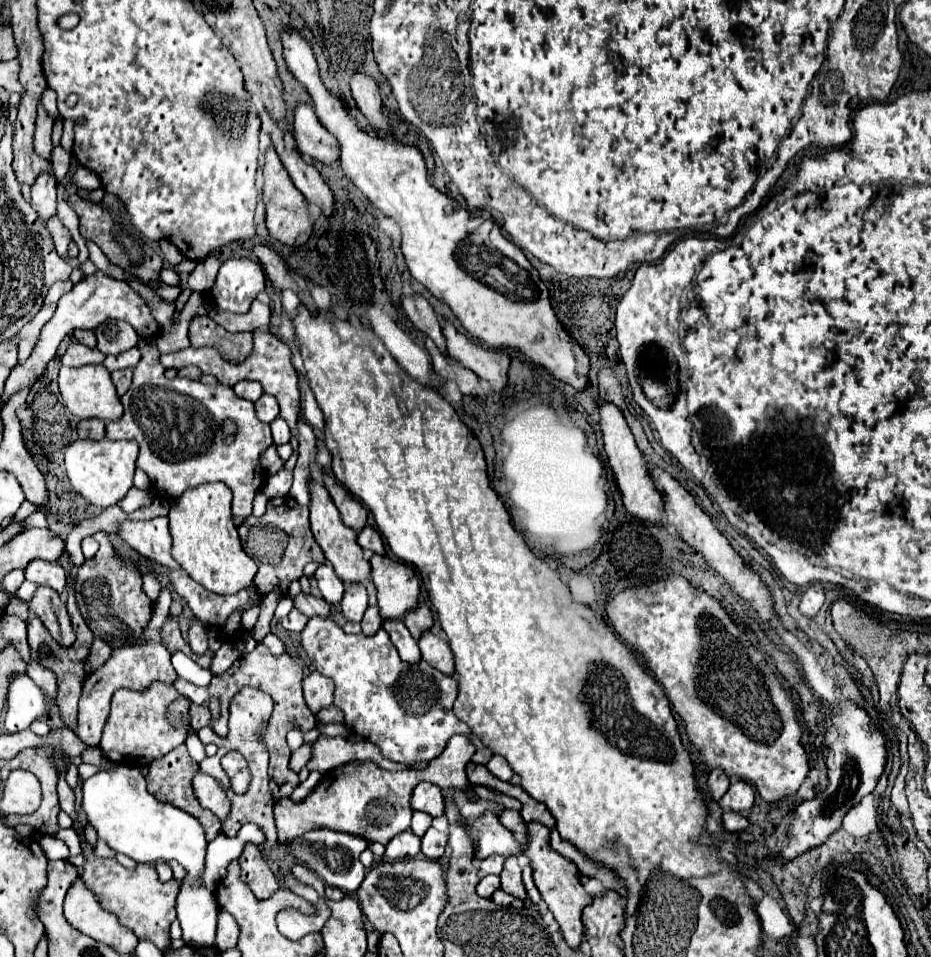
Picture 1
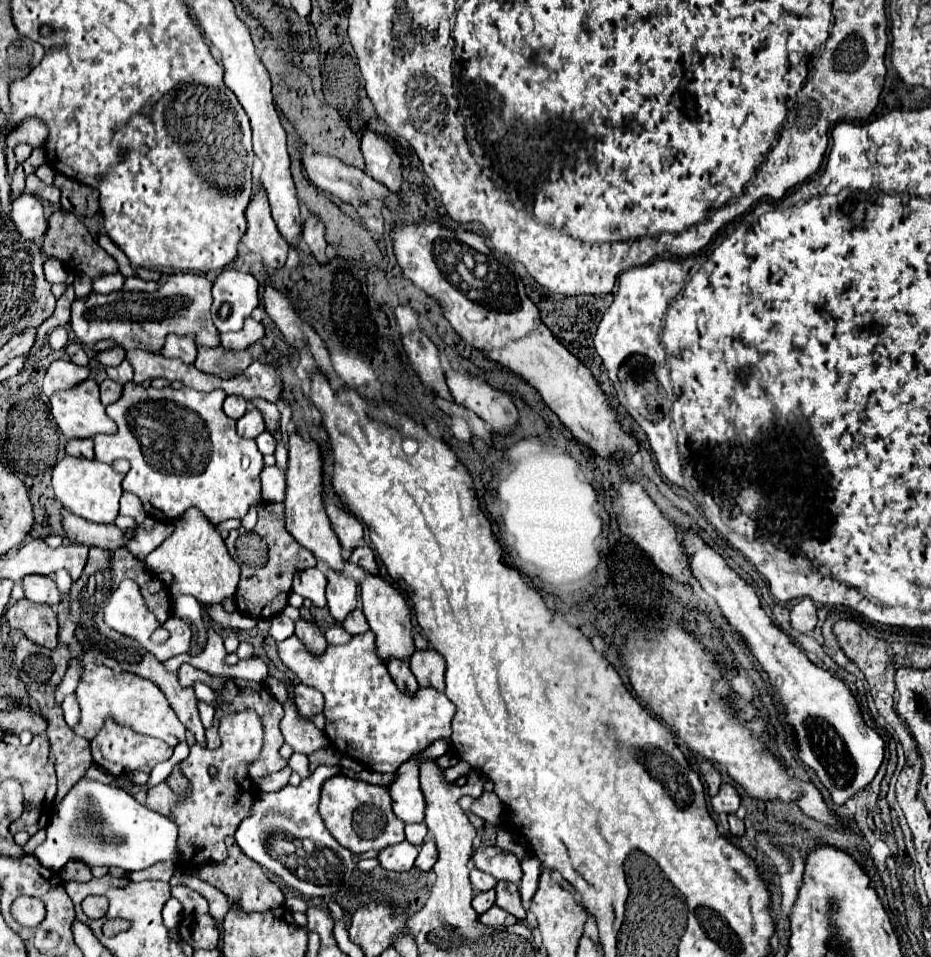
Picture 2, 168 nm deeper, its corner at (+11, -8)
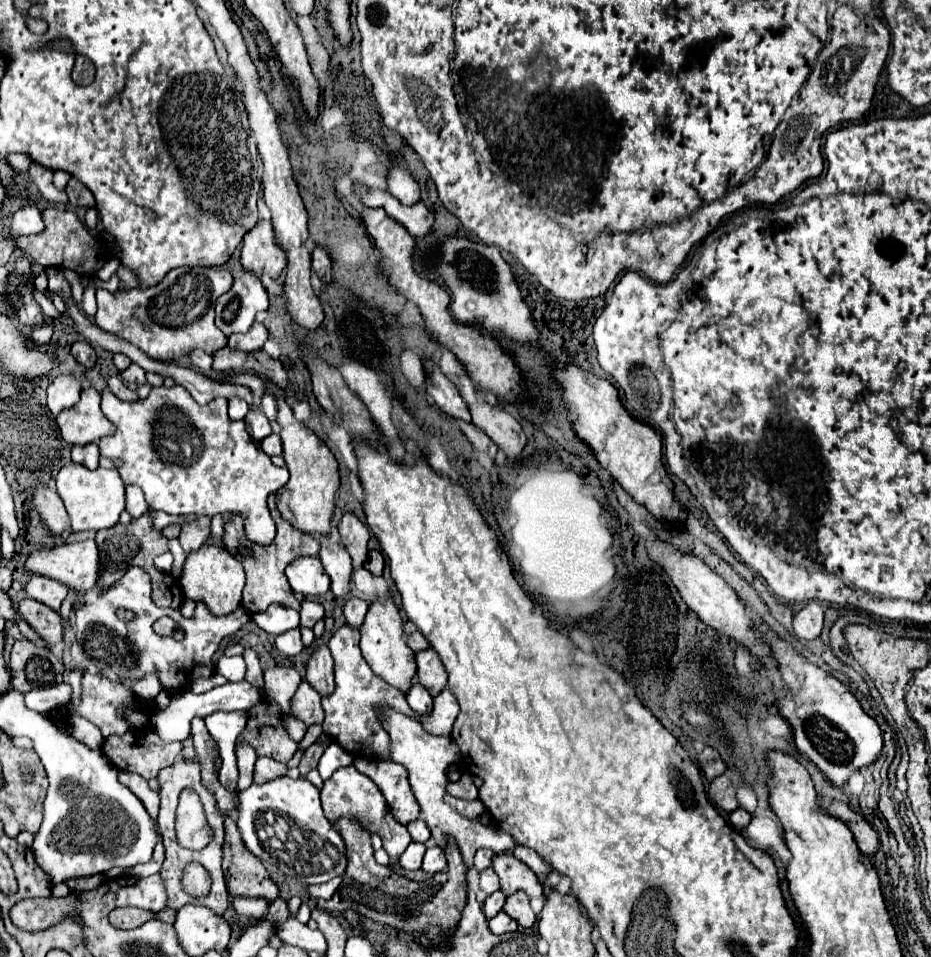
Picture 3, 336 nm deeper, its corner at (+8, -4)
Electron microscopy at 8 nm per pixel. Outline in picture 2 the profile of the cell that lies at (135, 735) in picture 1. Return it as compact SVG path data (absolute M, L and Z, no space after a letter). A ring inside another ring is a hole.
M109 719L109 721L105 721L105 725L97 733L97 737L93 737L91 753L93 753L93 763L99 769L111 773L113 777L121 777L129 771L149 773L157 763L167 761L173 755L173 749L169 745L165 745L163 741L159 741L159 739L137 735L137 733L133 733L133 729L129 729L125 725L117 725L117 721Z

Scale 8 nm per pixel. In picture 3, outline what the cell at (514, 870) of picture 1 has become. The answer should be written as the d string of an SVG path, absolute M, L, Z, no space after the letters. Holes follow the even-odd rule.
M524 891L522 893L514 893L514 895L510 895L506 899L504 913L508 913L512 919L516 919L518 925L524 927L524 929L532 927L534 921L536 921L536 915L530 909L530 901L528 901L528 895Z

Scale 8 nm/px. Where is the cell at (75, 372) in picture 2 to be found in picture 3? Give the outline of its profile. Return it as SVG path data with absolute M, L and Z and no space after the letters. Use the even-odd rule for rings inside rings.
M62 373L52 379L48 385L48 409L52 415L58 415L60 411L76 405L82 391L80 375L74 373Z

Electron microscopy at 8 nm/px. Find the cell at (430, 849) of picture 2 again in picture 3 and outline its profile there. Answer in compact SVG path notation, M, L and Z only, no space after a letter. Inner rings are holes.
M432 847L426 851L424 855L424 863L422 863L422 869L426 873L440 873L440 871L448 871L448 861L446 861L446 855L440 847Z

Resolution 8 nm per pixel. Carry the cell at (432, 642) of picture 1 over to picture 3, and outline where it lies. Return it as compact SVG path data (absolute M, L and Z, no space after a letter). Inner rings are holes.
M424 649L416 653L416 665L418 665L418 681L428 689L432 697L436 697L444 687L448 673L434 649Z

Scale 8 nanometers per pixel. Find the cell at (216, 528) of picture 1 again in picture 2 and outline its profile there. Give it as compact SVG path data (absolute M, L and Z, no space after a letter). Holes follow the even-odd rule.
M187 509L177 521L173 533L145 559L149 571L163 573L169 571L173 575L171 595L177 599L179 595L193 595L201 605L221 603L225 597L231 597L237 591L239 583L239 565L231 559L223 537L213 527L213 523L199 513L199 509Z

